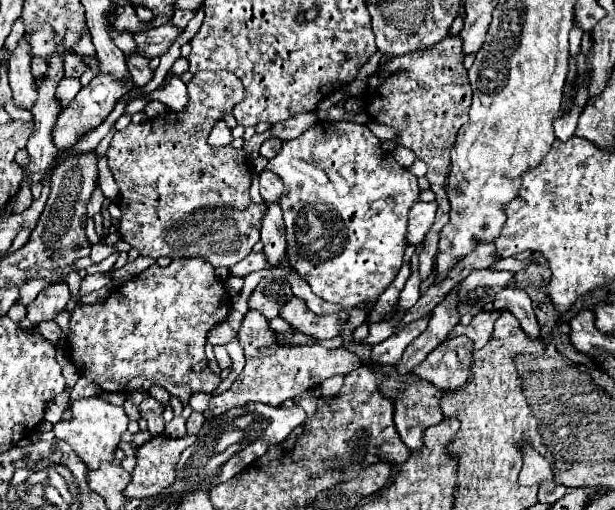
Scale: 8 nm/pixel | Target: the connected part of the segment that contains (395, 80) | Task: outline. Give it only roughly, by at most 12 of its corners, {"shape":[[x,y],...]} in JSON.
{"shape":[[461,36],[369,74],[363,110],[427,164],[439,214],[427,280],[449,222],[449,152],[471,86]]}

